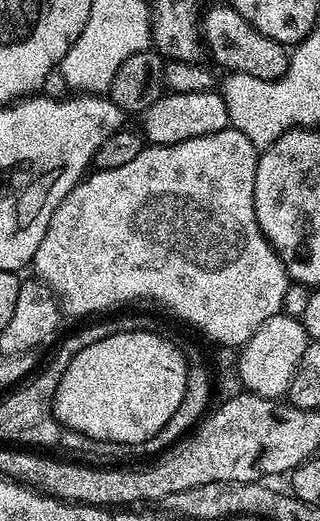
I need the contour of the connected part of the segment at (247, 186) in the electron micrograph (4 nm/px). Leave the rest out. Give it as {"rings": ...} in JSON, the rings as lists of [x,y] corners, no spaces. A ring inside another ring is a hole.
{"rings":[[[229,126],[214,134],[192,136],[186,142],[145,146],[138,158],[126,162],[126,166],[114,166],[114,170],[96,170],[85,175],[84,179],[74,186],[74,190],[70,190],[70,194],[62,198],[58,210],[54,210],[50,226],[46,226],[46,234],[42,237],[42,246],[38,246],[31,262],[31,267],[36,268],[35,275],[59,300],[61,309],[67,315],[68,312],[72,316],[88,316],[91,312],[104,314],[109,310],[119,309],[116,308],[119,304],[128,304],[131,300],[157,300],[158,303],[165,304],[178,319],[193,324],[202,335],[209,336],[214,342],[213,345],[239,349],[255,334],[258,326],[266,322],[266,318],[281,315],[282,298],[286,298],[290,283],[280,255],[272,249],[270,242],[262,234],[258,218],[254,214],[254,194],[258,191],[256,155],[258,149],[250,142],[250,138]]]}

